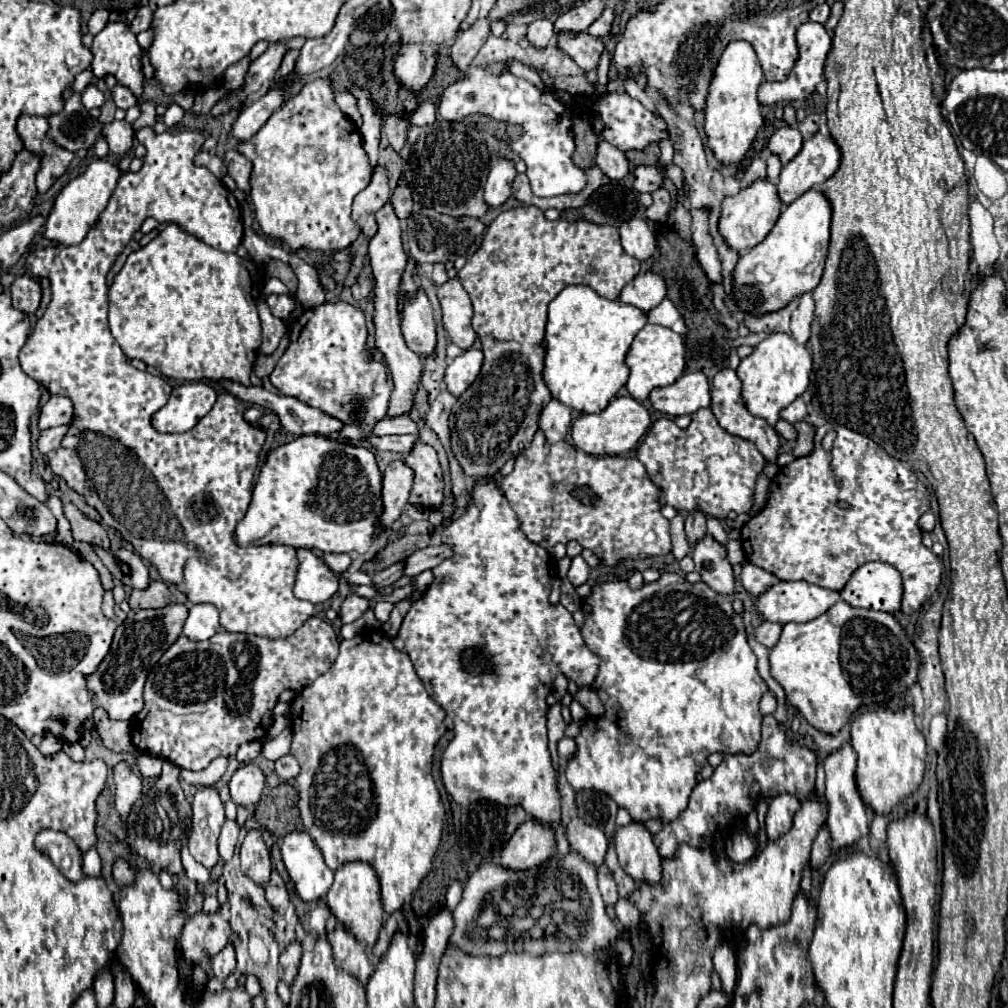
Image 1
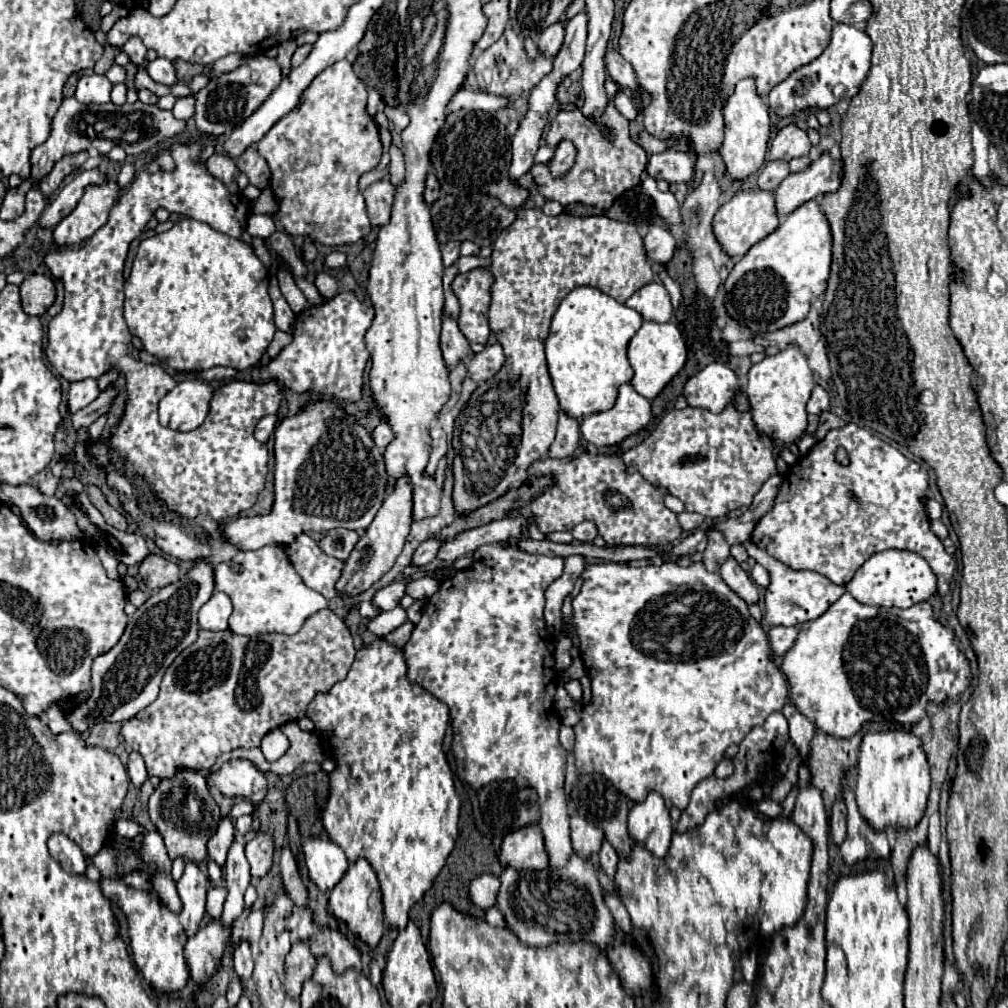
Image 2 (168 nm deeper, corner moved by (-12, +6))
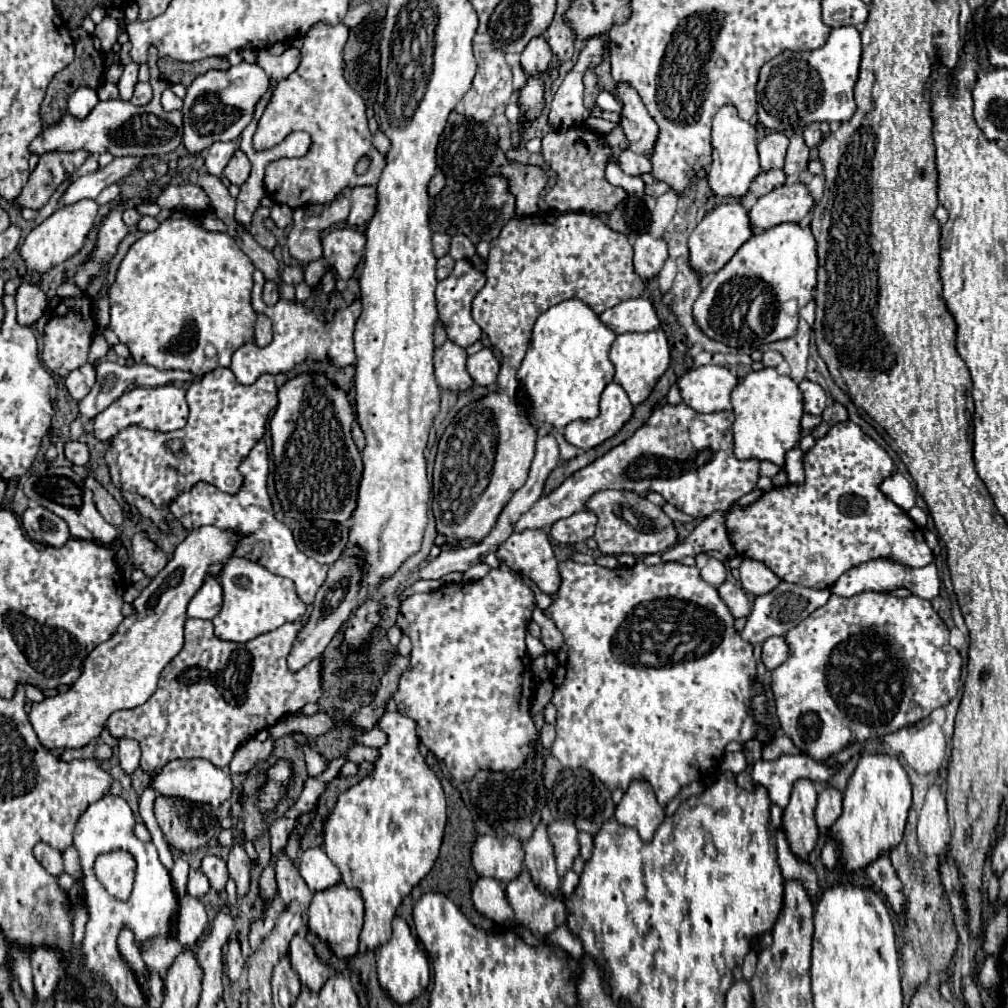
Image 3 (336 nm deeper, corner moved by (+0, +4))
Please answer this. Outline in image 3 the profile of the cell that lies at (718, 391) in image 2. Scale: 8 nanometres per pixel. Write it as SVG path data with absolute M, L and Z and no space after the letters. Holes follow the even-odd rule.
M701 366L689 370L679 380L679 388L687 406L697 412L711 414L731 410L729 396L737 382L737 376L733 376L725 366Z

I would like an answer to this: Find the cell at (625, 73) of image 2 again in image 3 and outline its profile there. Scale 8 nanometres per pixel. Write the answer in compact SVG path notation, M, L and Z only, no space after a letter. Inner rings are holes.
M617 84L617 96L623 102L621 126L625 130L629 150L649 156L649 152L653 152L653 144L657 142L659 132L655 120L649 116L639 94L629 84Z

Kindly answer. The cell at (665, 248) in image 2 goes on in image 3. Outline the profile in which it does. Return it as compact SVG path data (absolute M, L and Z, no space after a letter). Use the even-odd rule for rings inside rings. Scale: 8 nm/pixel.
M641 234L635 242L633 266L643 280L655 278L667 260L667 244L663 238L653 238L651 234Z

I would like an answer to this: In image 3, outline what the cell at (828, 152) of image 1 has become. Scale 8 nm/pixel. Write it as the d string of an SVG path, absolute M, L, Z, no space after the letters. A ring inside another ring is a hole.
M785 184L765 196L761 196L749 212L753 230L769 230L785 222L801 222L801 218L813 208L813 198L805 184Z

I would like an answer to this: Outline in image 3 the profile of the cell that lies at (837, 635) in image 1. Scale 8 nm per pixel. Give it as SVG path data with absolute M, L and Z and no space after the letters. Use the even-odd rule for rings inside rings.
M861 592L851 598L841 598L841 596L831 594L827 604L817 608L801 624L791 628L785 634L785 640L789 644L789 658L771 672L771 684L769 684L773 690L773 698L775 698L779 726L793 740L793 744L801 750L801 754L805 754L817 762L825 762L829 756L839 754L851 742L865 742L869 738L881 738L885 734L897 732L905 726L911 726L911 724L927 718L937 706L945 706L957 694L957 682L959 682L959 674L961 674L961 656L949 644L949 628L945 626L945 622L933 610L931 602L923 600L919 596L909 596L909 598L901 600L901 598L889 598L889 594L879 594L879 592Z

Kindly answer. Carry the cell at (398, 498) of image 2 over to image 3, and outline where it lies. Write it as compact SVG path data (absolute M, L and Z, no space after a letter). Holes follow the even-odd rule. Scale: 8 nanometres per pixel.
M341 556L327 574L325 584L321 586L321 590L315 596L313 602L313 610L307 616L305 626L301 628L301 632L297 634L297 640L293 642L293 650L289 652L289 670L297 672L303 666L307 666L311 660L315 660L317 656L323 654L323 650L327 648L327 644L331 642L331 638L341 630L341 626L345 624L345 620L349 618L351 610L357 608L357 600L359 600L359 580L361 580L361 568L357 566L357 558L349 558L349 556Z

